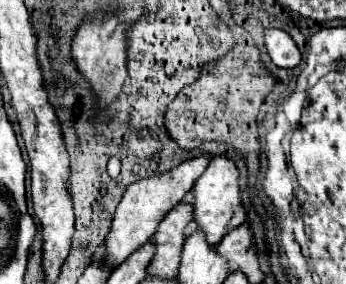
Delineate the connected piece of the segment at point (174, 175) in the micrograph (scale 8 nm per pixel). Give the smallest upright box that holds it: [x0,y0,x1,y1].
[106,153,212,267]

